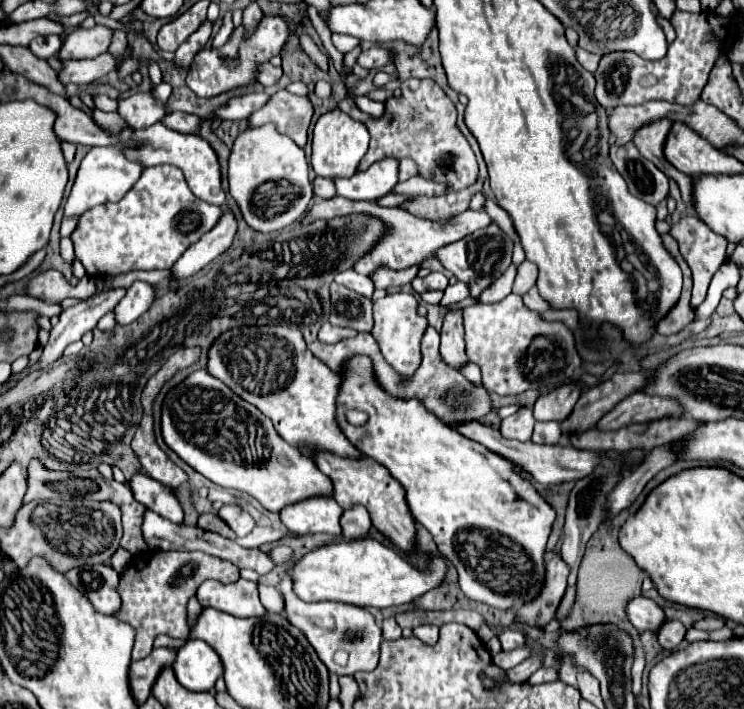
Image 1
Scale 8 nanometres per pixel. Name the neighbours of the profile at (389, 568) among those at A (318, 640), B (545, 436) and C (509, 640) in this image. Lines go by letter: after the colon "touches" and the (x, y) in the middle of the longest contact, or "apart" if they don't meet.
A: touches (325, 600)
B: apart
C: apart

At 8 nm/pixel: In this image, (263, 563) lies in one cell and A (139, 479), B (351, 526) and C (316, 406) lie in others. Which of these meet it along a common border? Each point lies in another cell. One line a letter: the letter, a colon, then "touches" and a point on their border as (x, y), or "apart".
A: touches (163, 516)
B: apart
C: apart

